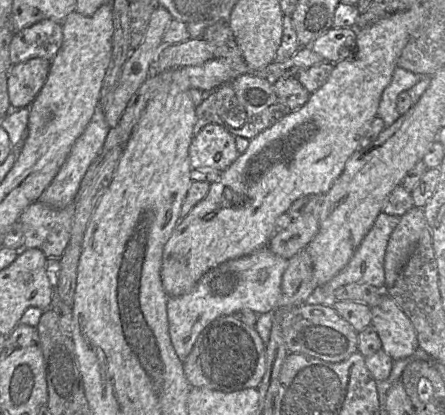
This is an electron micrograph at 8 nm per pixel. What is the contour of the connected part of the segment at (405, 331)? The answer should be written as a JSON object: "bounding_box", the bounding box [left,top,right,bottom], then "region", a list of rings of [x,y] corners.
{"bounding_box":[371,294,418,360],"region":[[[387,294],[371,308],[371,326],[377,332],[382,349],[393,360],[407,358],[418,349],[415,329],[401,308]]]}

